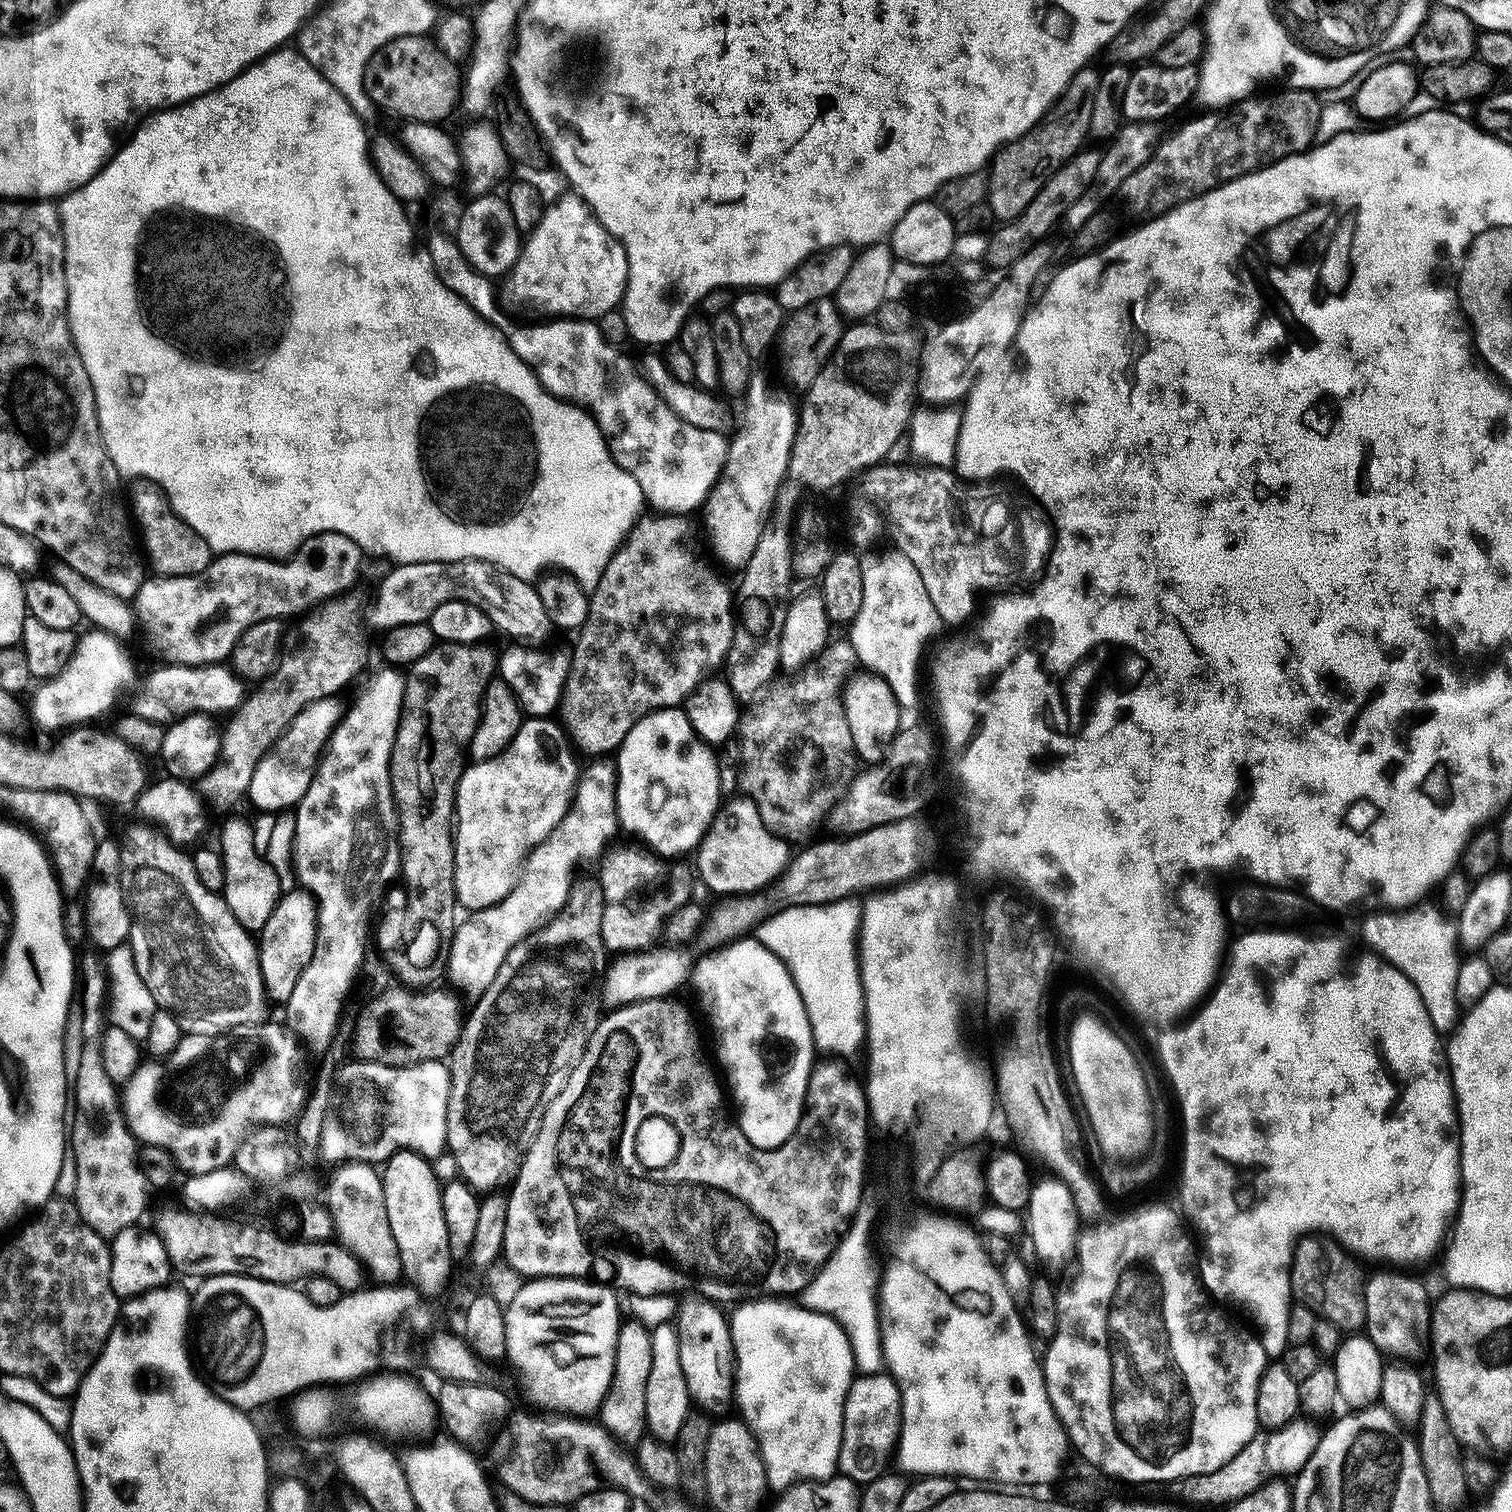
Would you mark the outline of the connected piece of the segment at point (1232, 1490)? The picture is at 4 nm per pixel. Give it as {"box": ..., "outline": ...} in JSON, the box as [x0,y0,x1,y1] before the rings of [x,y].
{"box":[1182,1418,1322,1504],"outline":[[[1297,1418],[1281,1428],[1257,1431],[1256,1436],[1250,1438],[1250,1442],[1246,1442],[1246,1446],[1242,1446],[1242,1450],[1238,1450],[1230,1462],[1226,1462],[1226,1466],[1210,1474],[1187,1477],[1182,1484],[1185,1494],[1198,1504],[1228,1504],[1249,1496],[1268,1480],[1299,1472],[1306,1466],[1314,1450],[1318,1450],[1322,1428],[1316,1424],[1319,1423],[1312,1418]]]}

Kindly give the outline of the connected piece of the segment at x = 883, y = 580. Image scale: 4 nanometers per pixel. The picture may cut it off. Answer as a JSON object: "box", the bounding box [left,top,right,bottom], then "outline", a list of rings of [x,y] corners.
{"box":[850,551,942,710],"outline":[[[893,551],[890,558],[866,556],[862,563],[862,610],[852,619],[850,639],[857,661],[863,667],[865,664],[871,675],[880,676],[901,709],[908,710],[920,700],[920,659],[924,647],[942,623],[921,575],[900,551]]]}

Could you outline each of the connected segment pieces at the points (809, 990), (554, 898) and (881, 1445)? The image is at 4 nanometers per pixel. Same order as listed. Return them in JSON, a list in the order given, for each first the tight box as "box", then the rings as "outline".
[{"box":[754,899,865,1058],"outline":[[[855,899],[836,900],[833,904],[807,904],[806,906],[781,907],[755,925],[754,936],[771,950],[788,967],[788,972],[798,986],[798,994],[804,1003],[812,1027],[812,1042],[824,1054],[836,1058],[852,1056],[865,1047],[864,990],[860,973],[858,937],[860,935],[861,905]]]},{"box":[447,760,618,996],"outline":[[[596,760],[583,769],[573,804],[562,822],[558,822],[556,829],[528,856],[514,890],[510,890],[502,902],[473,911],[469,915],[472,917],[457,927],[452,947],[448,949],[447,979],[452,979],[472,996],[487,993],[508,951],[560,912],[577,879],[576,867],[587,860],[599,861],[608,848],[608,839],[615,832],[618,832],[615,765]]]},{"box":[836,1371,902,1486],"outline":[[[883,1371],[857,1375],[844,1403],[842,1442],[836,1463],[839,1475],[848,1476],[857,1486],[878,1478],[902,1435],[901,1414],[900,1386],[891,1375]]]}]

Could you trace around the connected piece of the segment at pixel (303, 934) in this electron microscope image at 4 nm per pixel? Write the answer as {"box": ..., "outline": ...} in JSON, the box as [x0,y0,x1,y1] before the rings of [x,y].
{"box":[258,891,316,1002],"outline":[[[285,891],[281,895],[274,914],[270,914],[266,926],[258,933],[264,994],[272,1002],[287,1002],[294,994],[294,986],[298,986],[298,978],[316,949],[316,906],[307,891],[299,891]]]}

